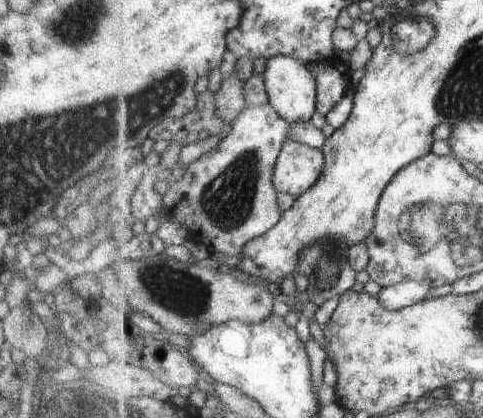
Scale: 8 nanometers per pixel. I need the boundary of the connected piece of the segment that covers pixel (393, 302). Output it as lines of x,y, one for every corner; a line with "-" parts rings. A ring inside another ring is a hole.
402,282
395,286
382,288
376,297
381,300
381,304
395,312
395,310
403,310
403,308
417,304
421,301
426,301
431,292
433,292
434,286
430,284
423,284
423,282

